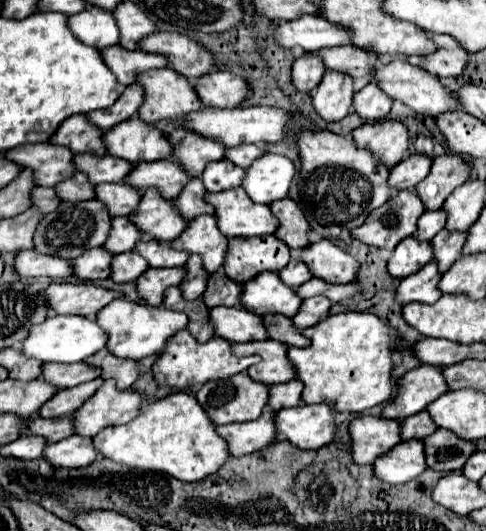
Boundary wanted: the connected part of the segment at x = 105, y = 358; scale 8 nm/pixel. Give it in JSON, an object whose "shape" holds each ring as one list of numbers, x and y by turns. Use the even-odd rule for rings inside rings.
{"shape":[[105,348,101,352,95,352,93,356,89,356,89,360,85,360,85,362,89,366,101,368,101,378,103,380,113,378,117,382,117,390,125,390,137,380,137,362,117,358]]}

